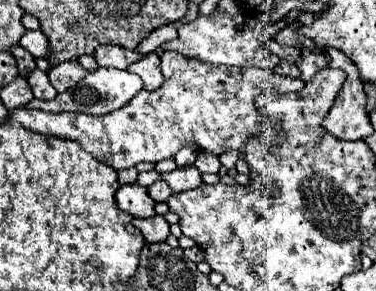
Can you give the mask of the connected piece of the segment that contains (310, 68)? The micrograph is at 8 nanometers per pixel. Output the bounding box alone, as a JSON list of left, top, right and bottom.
[296,48,324,82]

